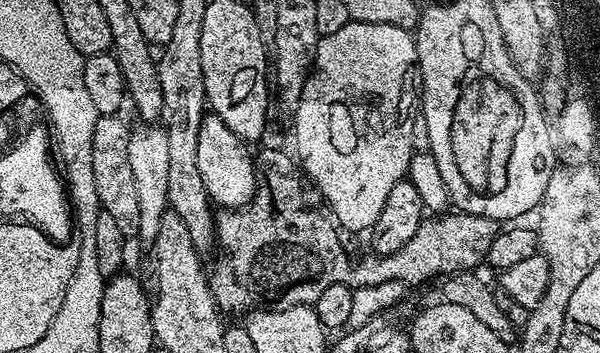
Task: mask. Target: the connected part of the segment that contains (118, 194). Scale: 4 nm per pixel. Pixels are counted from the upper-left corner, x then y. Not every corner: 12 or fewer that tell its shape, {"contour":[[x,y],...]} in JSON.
{"contour":[[129,123],[94,124],[94,188],[126,236],[140,232]]}

